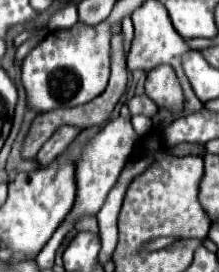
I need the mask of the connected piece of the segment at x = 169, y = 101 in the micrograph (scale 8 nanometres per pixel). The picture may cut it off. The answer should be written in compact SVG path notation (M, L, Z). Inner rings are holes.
M157 65L157 69L151 69L144 87L145 94L157 103L157 107L167 107L171 111L181 109L183 91L171 65Z

